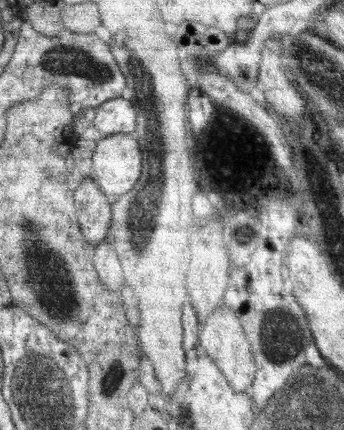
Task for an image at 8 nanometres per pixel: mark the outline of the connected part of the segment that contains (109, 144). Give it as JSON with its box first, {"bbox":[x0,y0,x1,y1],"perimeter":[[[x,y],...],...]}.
{"bbox":[92,134,142,195],"perimeter":[[[132,134],[96,136],[92,157],[95,181],[105,195],[121,195],[139,181],[142,151]]]}

